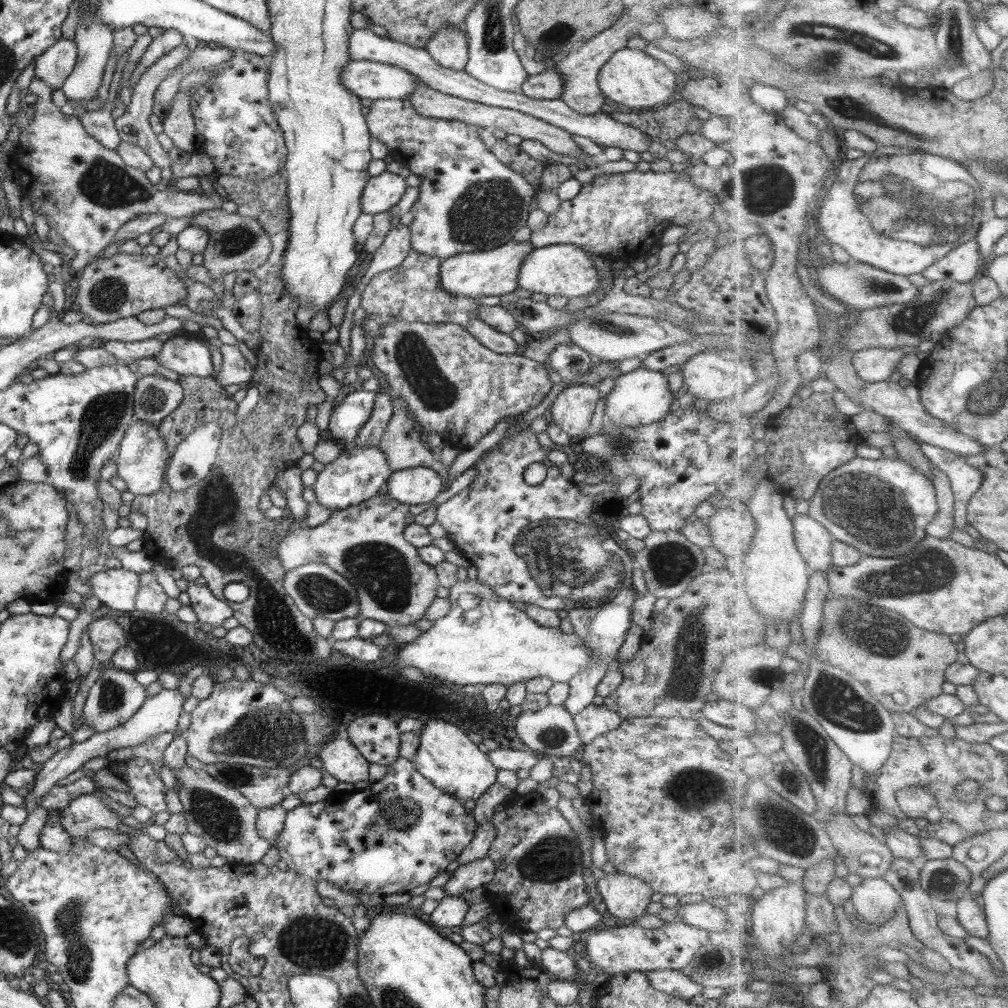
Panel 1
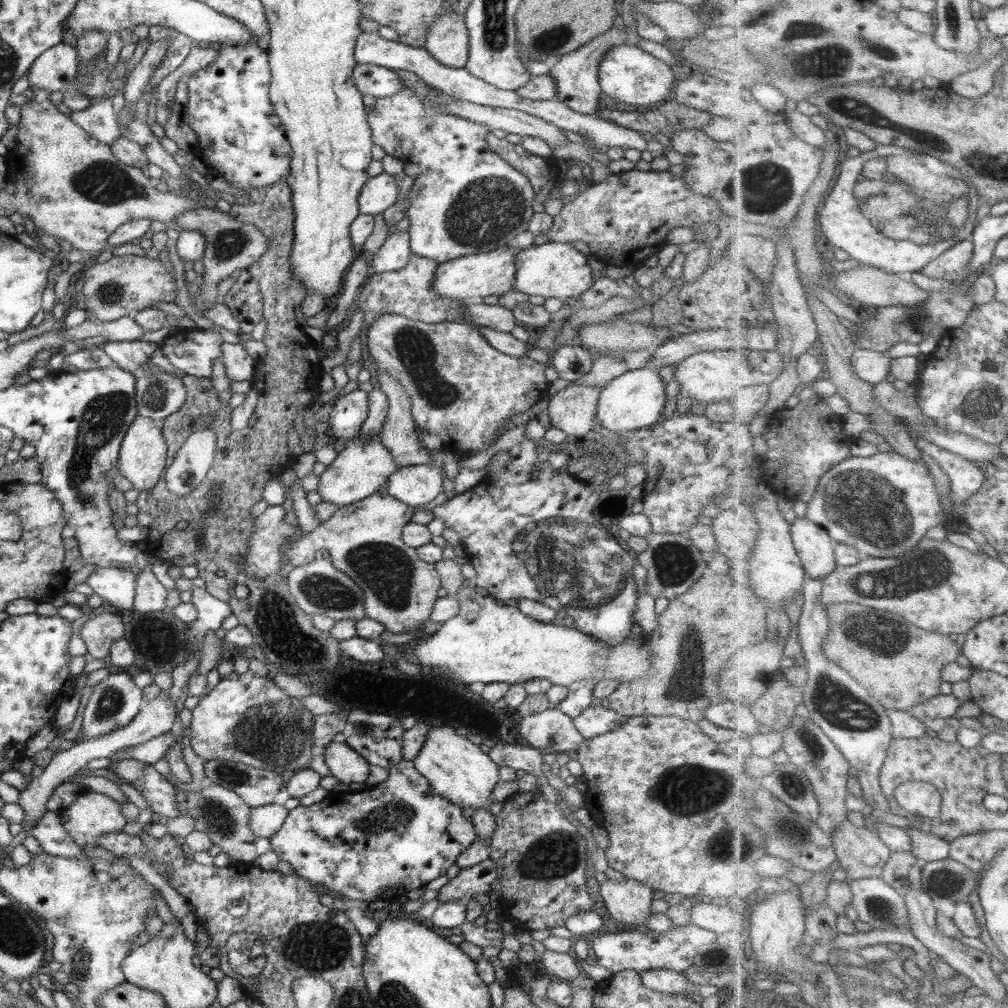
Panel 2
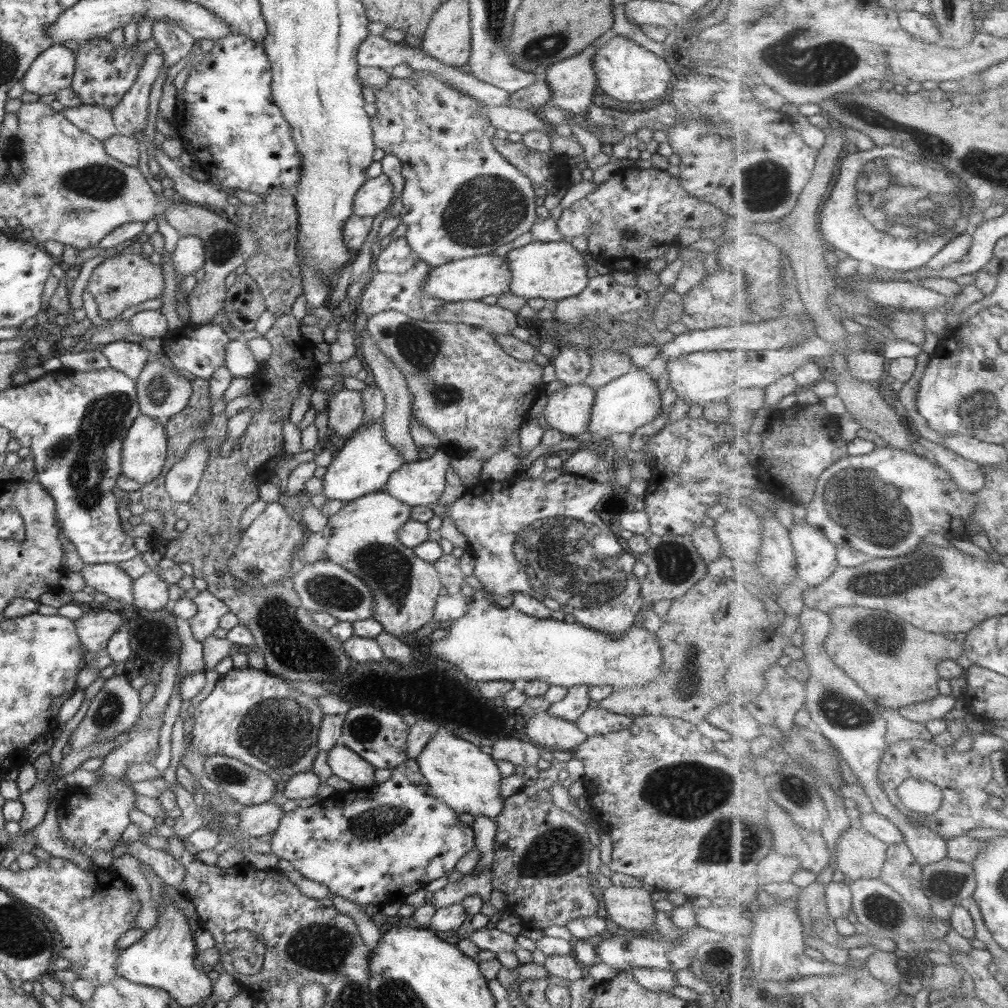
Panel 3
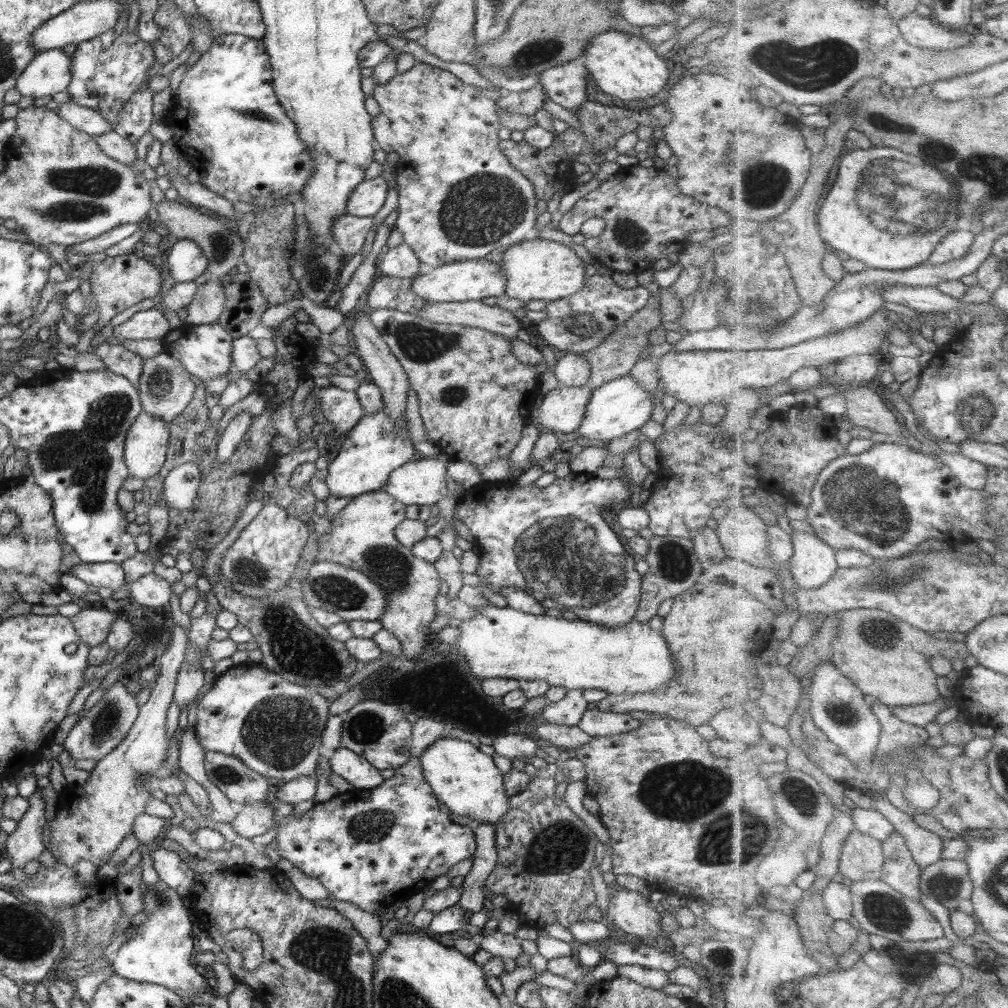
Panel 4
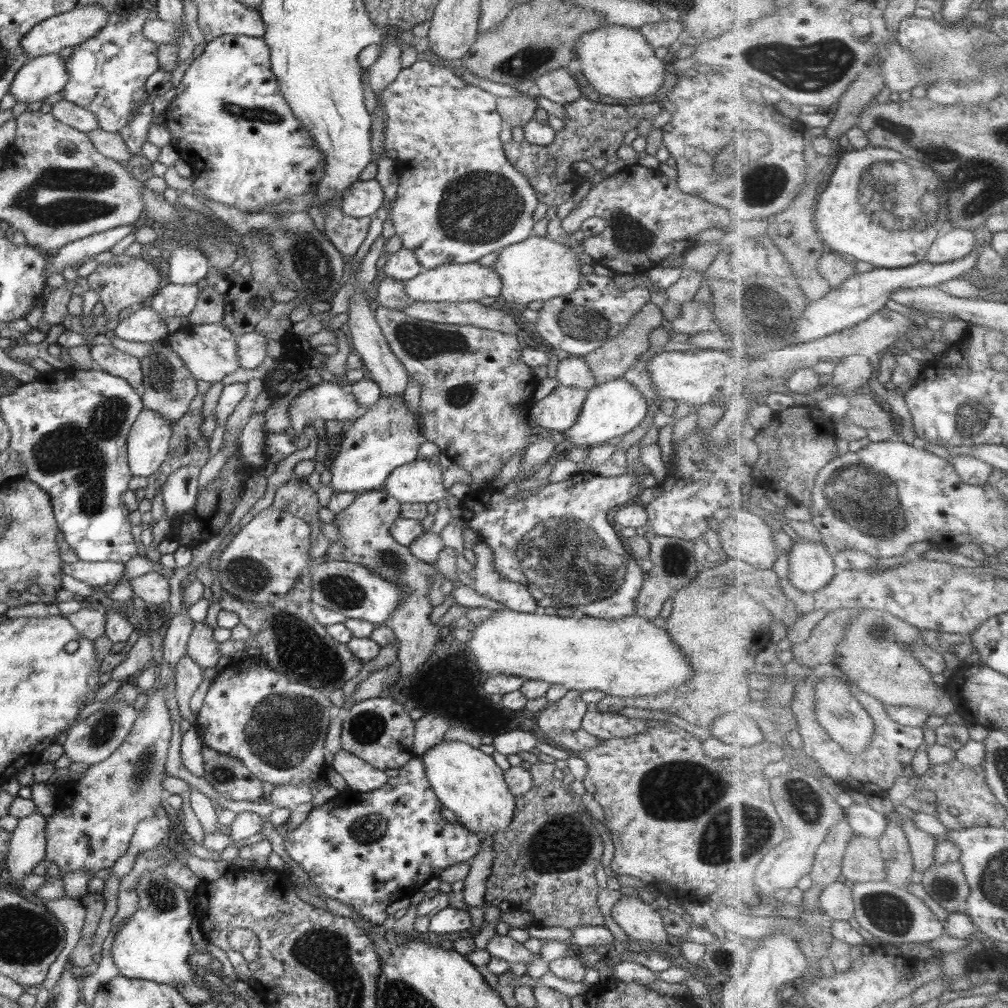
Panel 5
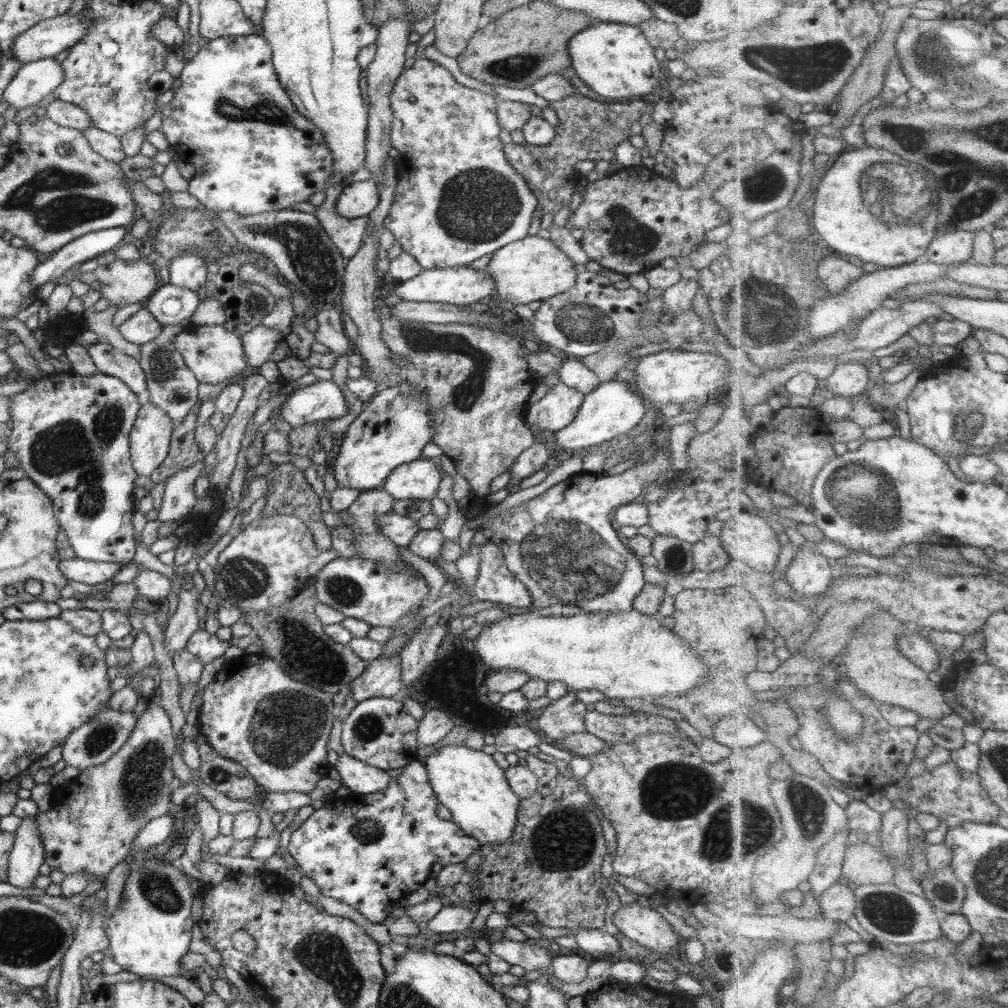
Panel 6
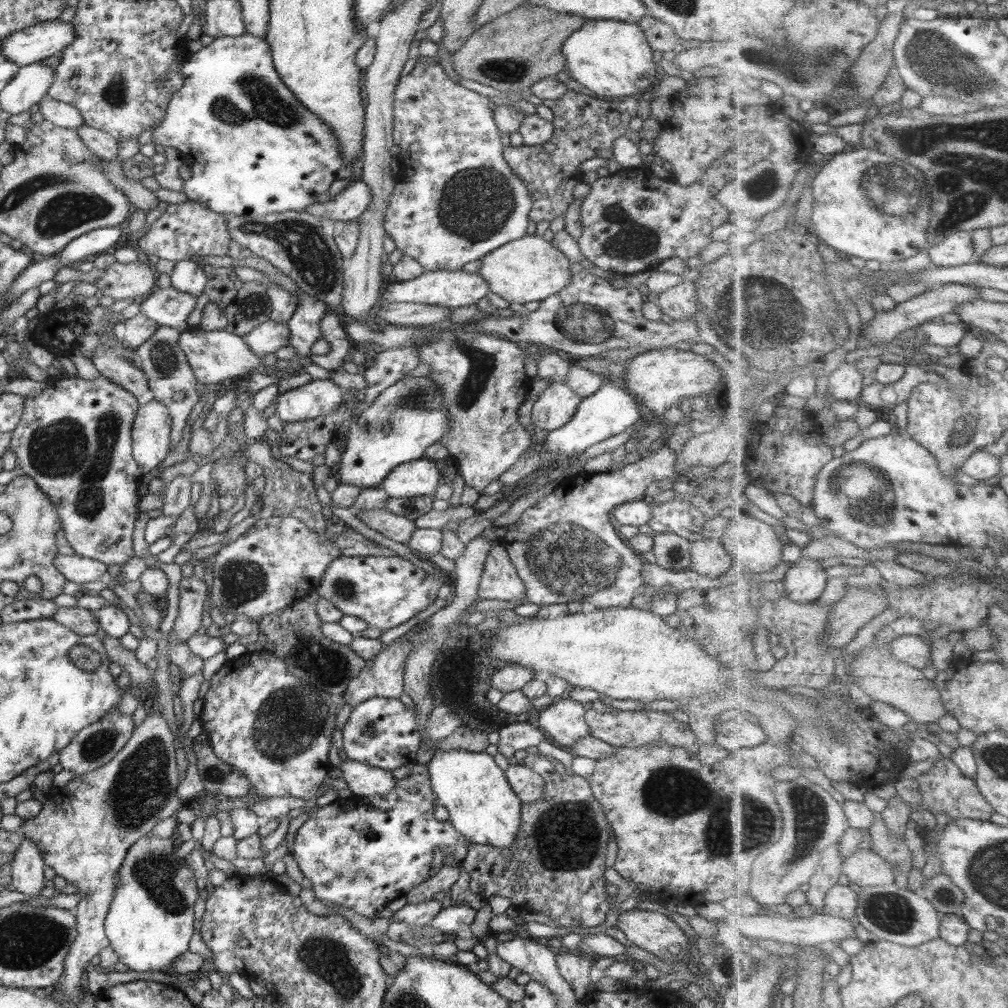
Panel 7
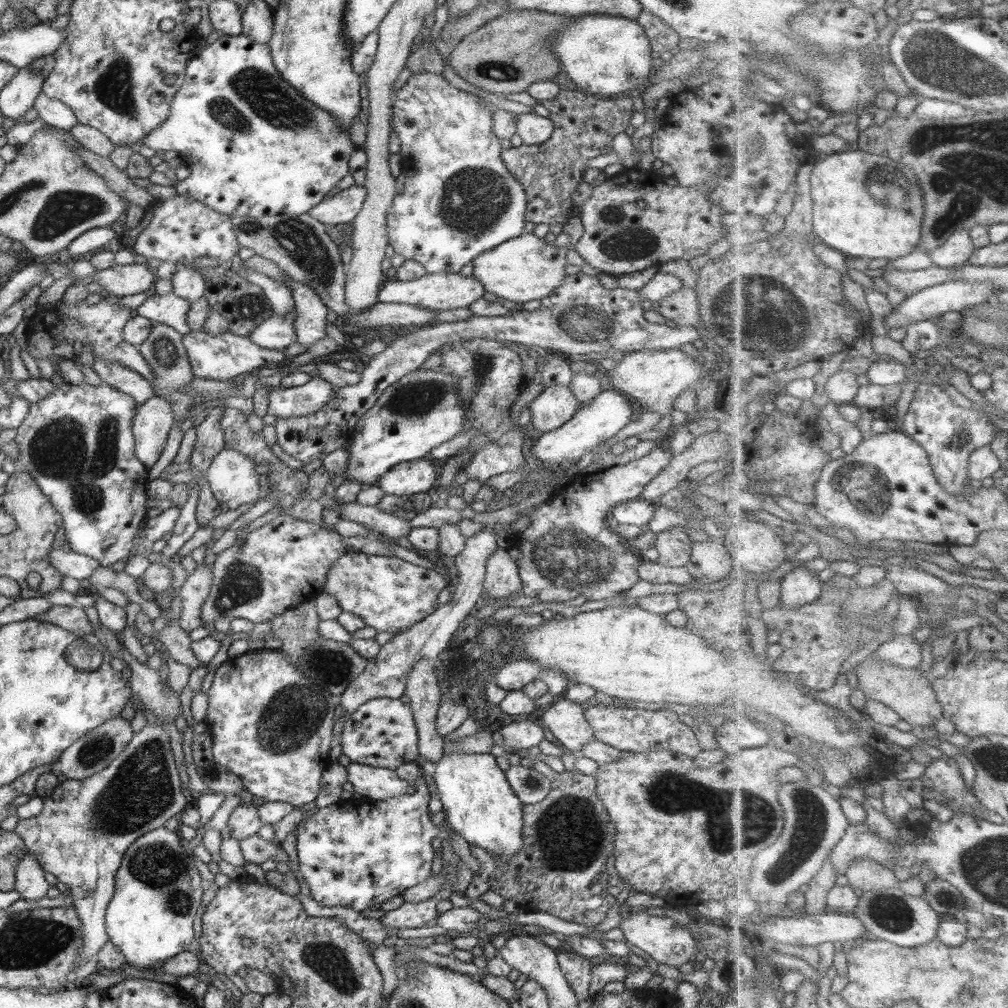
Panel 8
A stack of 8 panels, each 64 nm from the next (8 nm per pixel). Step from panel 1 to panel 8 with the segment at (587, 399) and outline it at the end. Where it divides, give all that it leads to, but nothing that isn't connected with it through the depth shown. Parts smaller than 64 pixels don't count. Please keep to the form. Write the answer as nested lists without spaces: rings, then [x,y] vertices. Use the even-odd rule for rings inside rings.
[[[546,386],[546,389],[529,404],[532,426],[543,433],[557,430],[569,422],[578,411],[580,403],[566,386]]]

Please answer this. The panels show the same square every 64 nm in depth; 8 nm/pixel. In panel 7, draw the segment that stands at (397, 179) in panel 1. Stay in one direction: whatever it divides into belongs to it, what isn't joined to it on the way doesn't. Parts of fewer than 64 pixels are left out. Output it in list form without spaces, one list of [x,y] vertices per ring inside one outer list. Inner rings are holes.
[[[354,180],[327,202],[311,204],[305,211],[320,219],[354,221],[369,207],[371,198],[370,187]]]

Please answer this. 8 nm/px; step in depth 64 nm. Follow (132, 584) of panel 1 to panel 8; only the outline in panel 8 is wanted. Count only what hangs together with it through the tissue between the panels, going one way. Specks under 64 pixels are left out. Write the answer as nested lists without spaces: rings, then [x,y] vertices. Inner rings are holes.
[[[56,546],[49,552],[49,561],[63,576],[71,576],[76,580],[88,579],[100,566],[94,558]]]

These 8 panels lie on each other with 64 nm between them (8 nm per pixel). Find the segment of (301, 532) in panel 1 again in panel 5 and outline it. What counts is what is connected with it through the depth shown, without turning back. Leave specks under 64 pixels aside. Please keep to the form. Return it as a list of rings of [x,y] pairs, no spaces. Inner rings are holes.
[[[385,489],[366,491],[358,494],[354,502],[342,510],[334,519],[339,528],[339,537],[330,540],[330,546],[324,558],[330,561],[344,561],[367,566],[373,573],[379,574],[383,579],[398,583],[405,594],[399,607],[385,622],[398,639],[397,664],[400,676],[408,678],[422,668],[424,662],[430,658],[434,643],[445,633],[445,629],[430,623],[429,616],[434,608],[429,601],[430,580],[438,578],[435,567],[416,558],[407,546],[398,544],[391,536],[389,528],[396,518],[400,518],[400,504],[387,494]]]

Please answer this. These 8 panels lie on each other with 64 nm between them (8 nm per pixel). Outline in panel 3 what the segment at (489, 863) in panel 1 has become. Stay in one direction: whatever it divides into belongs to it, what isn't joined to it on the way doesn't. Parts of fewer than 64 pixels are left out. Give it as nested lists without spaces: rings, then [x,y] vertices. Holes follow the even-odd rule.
[[[492,868],[484,869],[480,873],[468,873],[464,875],[460,882],[448,883],[442,890],[434,892],[429,904],[435,909],[462,903],[466,896],[478,894],[484,903],[489,902],[490,894],[494,890],[492,887]]]

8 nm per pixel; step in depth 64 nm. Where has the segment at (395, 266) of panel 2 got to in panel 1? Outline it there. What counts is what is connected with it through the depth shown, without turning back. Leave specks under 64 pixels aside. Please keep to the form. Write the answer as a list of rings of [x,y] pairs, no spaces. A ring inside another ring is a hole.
[[[399,225],[393,227],[386,235],[384,242],[372,254],[372,260],[355,285],[355,291],[347,300],[343,322],[338,329],[338,344],[347,353],[350,351],[350,334],[353,326],[354,311],[360,306],[361,292],[368,281],[376,274],[400,266],[406,255],[411,251],[411,230],[408,226]]]

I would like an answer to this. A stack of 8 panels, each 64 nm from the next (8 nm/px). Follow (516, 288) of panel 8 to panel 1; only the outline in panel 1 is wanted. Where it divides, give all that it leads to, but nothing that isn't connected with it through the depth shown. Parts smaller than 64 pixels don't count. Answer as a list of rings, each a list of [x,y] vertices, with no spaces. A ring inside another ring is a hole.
[[[557,244],[531,250],[522,261],[518,273],[518,286],[536,294],[546,296],[587,296],[600,284],[601,272],[592,264],[592,255],[573,244]]]

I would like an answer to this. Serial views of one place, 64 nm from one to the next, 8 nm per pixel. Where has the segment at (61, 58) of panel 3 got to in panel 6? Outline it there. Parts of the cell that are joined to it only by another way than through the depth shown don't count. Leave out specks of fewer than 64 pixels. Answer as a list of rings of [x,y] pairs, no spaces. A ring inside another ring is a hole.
[[[55,57],[28,62],[18,69],[16,76],[4,89],[3,101],[18,111],[36,105],[53,92],[63,78],[61,64]]]

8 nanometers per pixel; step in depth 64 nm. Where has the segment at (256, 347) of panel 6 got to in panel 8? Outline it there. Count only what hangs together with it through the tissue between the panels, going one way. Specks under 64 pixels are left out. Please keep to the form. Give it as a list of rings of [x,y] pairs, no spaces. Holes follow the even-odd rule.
[[[295,308],[286,314],[273,313],[263,320],[250,334],[249,339],[260,348],[284,350],[297,342],[297,334],[293,325],[297,312]]]

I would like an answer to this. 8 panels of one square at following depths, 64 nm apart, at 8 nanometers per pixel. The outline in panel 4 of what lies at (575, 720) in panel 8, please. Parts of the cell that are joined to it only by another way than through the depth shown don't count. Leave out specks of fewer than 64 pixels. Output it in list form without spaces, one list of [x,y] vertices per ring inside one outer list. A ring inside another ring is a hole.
[[[569,690],[566,696],[555,703],[549,703],[542,709],[541,722],[577,726],[582,715],[588,710],[588,701],[584,699],[584,690]]]

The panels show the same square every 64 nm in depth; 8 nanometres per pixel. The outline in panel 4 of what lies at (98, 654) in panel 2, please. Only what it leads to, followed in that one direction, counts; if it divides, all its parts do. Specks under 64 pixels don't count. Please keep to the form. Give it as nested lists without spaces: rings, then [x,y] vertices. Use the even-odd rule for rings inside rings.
[[[97,607],[82,609],[78,614],[70,617],[81,640],[90,648],[106,642],[110,626],[118,617],[113,612]]]

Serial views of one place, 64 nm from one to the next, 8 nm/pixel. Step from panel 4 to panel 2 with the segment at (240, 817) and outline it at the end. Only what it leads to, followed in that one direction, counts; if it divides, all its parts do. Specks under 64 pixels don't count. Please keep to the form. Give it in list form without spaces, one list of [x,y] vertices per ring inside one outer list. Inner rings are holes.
[[[270,803],[264,806],[251,807],[248,826],[258,837],[270,839],[280,830],[288,810],[284,805]]]

